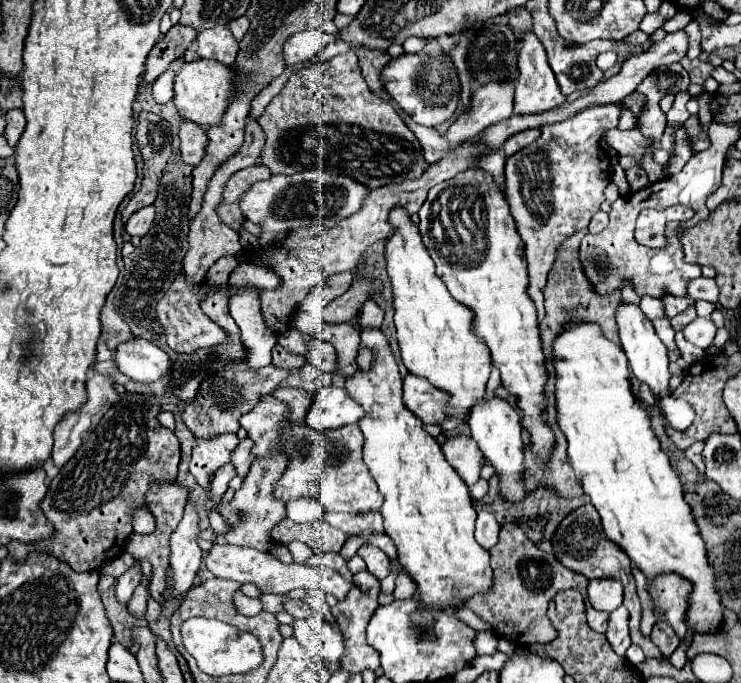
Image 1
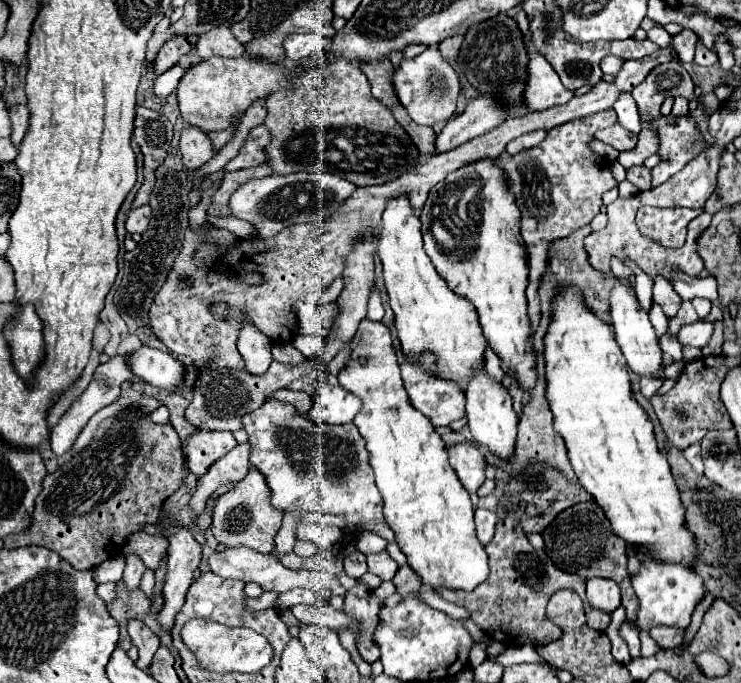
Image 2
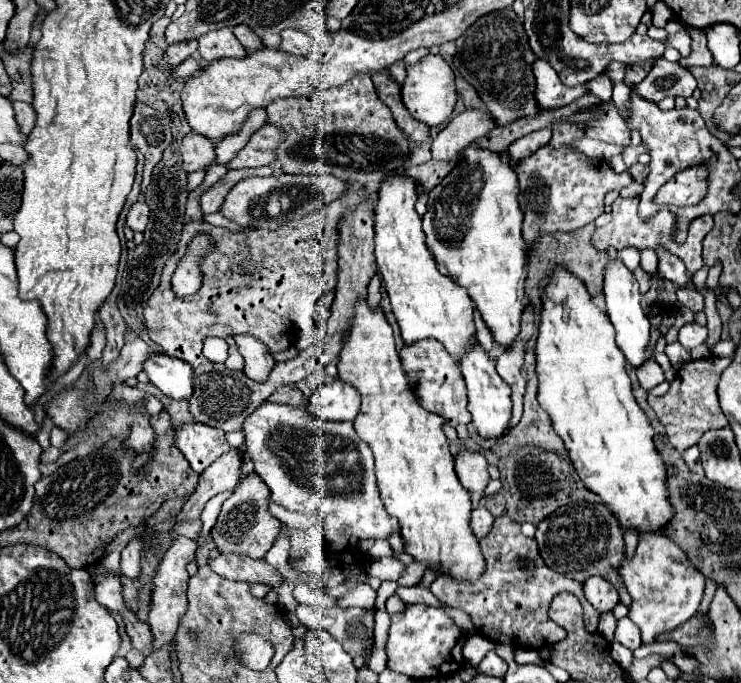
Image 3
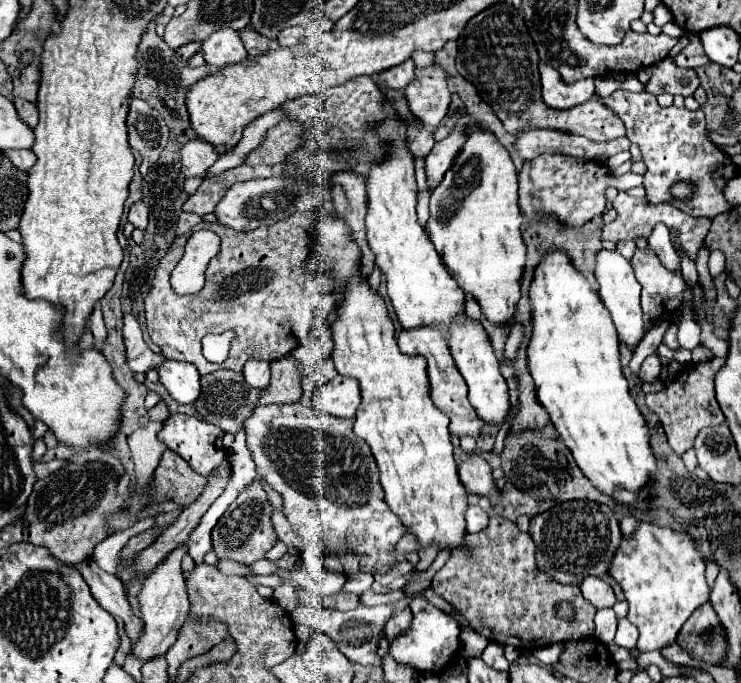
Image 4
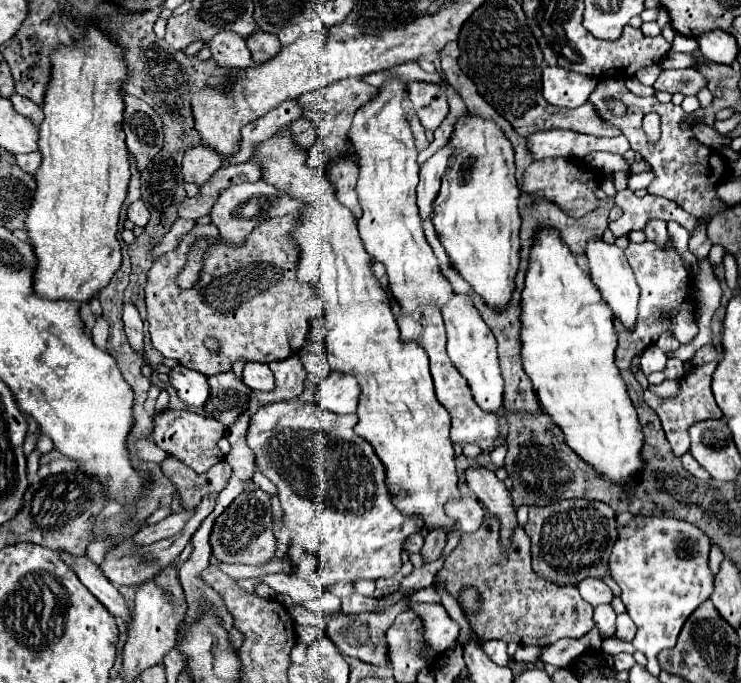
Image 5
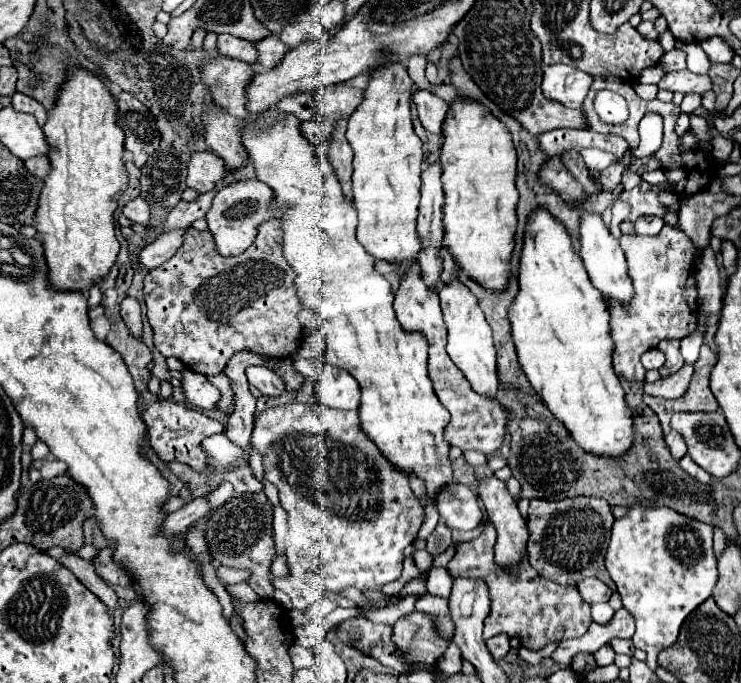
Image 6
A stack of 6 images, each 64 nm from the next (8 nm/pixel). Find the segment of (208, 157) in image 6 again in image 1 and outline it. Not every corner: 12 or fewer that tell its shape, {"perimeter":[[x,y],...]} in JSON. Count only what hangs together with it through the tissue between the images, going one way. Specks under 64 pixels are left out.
{"perimeter":[[190,120],[180,124],[180,154],[198,166],[208,148],[206,130]]}

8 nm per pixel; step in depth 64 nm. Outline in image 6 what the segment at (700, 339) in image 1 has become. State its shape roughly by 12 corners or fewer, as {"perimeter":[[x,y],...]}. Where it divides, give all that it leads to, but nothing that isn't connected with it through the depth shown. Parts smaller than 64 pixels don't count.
{"perimeter":[[676,226],[622,234],[630,308],[608,300],[614,372],[642,354],[694,334],[696,264]]}

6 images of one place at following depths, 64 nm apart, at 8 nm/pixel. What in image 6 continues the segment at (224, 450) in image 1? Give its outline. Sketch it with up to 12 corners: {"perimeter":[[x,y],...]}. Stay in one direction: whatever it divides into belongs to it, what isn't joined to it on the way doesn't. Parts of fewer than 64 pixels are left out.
{"perimeter":[[144,390],[142,418],[164,462],[202,472],[200,442],[224,426]]}

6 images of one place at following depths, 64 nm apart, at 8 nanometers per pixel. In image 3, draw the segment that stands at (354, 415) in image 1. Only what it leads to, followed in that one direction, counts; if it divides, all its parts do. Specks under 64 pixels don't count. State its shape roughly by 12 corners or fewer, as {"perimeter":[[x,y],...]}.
{"perimeter":[[336,378],[312,394],[320,420],[354,420],[360,394]]}

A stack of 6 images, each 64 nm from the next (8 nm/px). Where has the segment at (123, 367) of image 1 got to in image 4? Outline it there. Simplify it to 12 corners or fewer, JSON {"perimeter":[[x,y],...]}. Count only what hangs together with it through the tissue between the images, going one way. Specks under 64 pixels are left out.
{"perimeter":[[166,360],[160,382],[180,404],[194,404],[202,384],[188,362]]}

